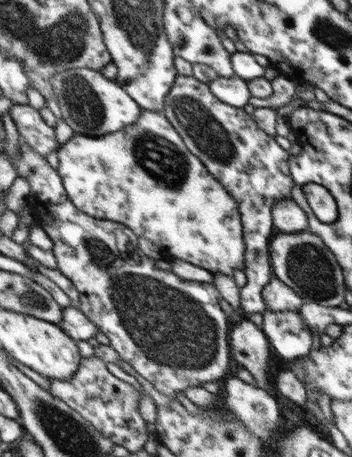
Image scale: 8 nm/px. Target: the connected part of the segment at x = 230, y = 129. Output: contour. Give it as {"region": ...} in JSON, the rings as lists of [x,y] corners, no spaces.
{"region":[[[177,75],[171,90],[167,93],[163,114],[175,128],[185,146],[207,166],[207,170],[221,183],[227,192],[237,201],[243,227],[245,243],[245,276],[247,283],[240,288],[240,310],[242,316],[249,318],[255,312],[266,309],[262,290],[272,279],[269,243],[273,236],[272,206],[274,202],[290,197],[293,179],[289,170],[290,152],[285,151],[275,138],[268,136],[258,128],[252,115],[243,108],[237,108],[221,102],[211,91],[209,85],[193,76]]]}

